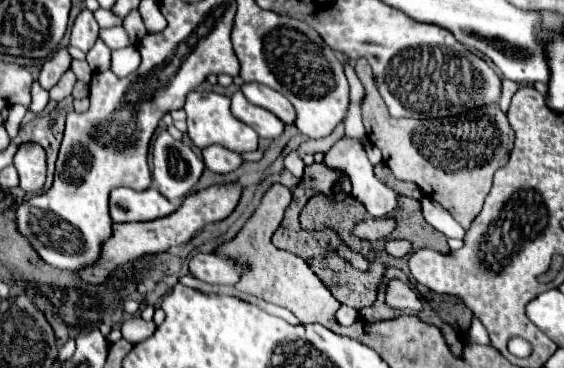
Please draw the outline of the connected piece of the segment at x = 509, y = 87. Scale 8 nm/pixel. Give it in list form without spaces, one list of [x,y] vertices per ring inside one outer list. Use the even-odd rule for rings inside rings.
[[[501,77],[501,99],[499,99],[499,107],[501,107],[503,111],[507,111],[507,109],[509,109],[509,103],[511,103],[511,97],[513,97],[521,87],[525,87],[525,85],[529,85],[529,83],[513,83],[513,81]]]

